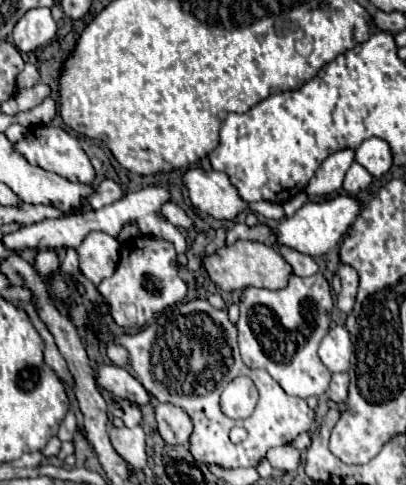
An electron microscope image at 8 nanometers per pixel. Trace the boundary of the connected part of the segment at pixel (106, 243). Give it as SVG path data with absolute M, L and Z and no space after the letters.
M99 230L87 234L77 252L83 276L95 286L99 286L103 278L109 278L119 262L119 242Z

